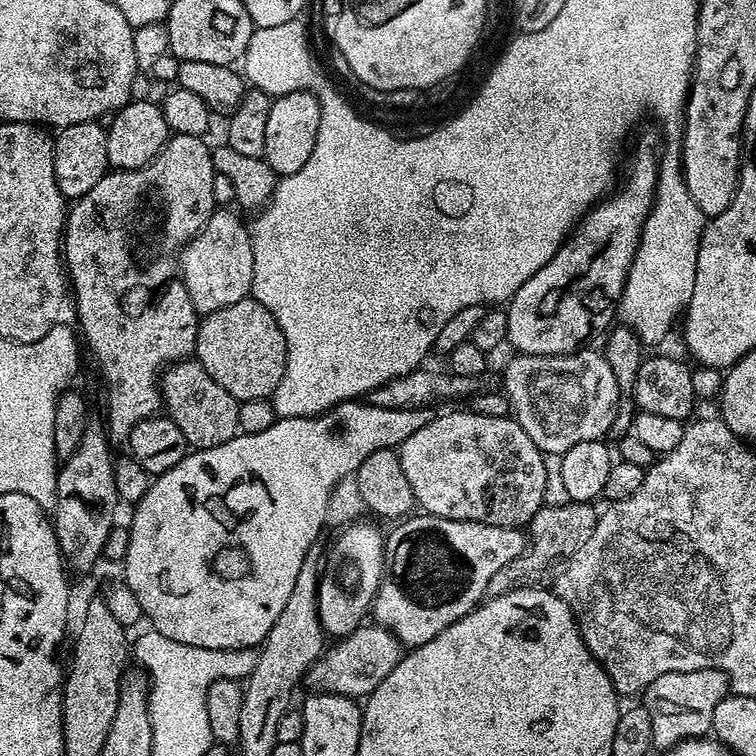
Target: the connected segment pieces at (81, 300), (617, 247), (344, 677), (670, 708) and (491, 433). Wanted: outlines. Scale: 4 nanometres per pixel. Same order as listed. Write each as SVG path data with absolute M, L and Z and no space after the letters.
M190 134L169 135L168 141L164 143L163 150L154 157L146 166L134 170L109 170L93 186L86 195L80 197L67 209L64 230L62 233L62 259L66 265L66 276L70 281L70 296L76 299L76 320L80 323L79 335L86 345L86 352L92 355L96 368L100 371L100 380L104 383L104 413L106 431L109 441L127 441L130 430L138 426L146 418L157 415L162 408L162 397L160 395L160 382L158 377L162 369L169 364L179 364L181 360L187 360L196 351L196 339L200 329L201 313L197 312L194 302L190 300L190 294L186 290L184 281L178 275L178 257L192 237L208 224L208 219L213 212L217 211L218 205L214 200L213 187L214 178L217 174L216 167L212 161L212 148L209 141L203 136L191 136Z
M640 144L632 152L628 160L628 188L620 193L609 195L592 205L579 224L572 230L572 235L561 244L560 248L507 301L508 338L507 343L516 347L521 356L561 356L567 352L578 352L591 336L607 333L613 327L618 316L620 295L628 277L630 266L634 262L634 254L640 245L640 235L644 229L644 219L652 212L652 198L656 195L656 174L658 171L657 153L652 153L648 144Z
M365 622L349 636L341 636L333 646L325 647L323 656L310 665L306 684L312 692L333 692L339 696L366 698L398 666L402 645L390 630L375 622Z
M713 668L662 674L662 678L654 678L642 693L642 707L650 714L650 726L654 726L653 749L667 750L684 740L707 737L712 731L714 706L729 695L727 672Z
M471 410L448 412L445 416L433 415L426 426L414 430L414 434L399 445L398 451L410 490L414 490L417 505L427 515L520 528L532 521L539 508L545 507L545 453L534 446L534 442L530 442L530 434L526 434L526 430L508 416L483 416Z

